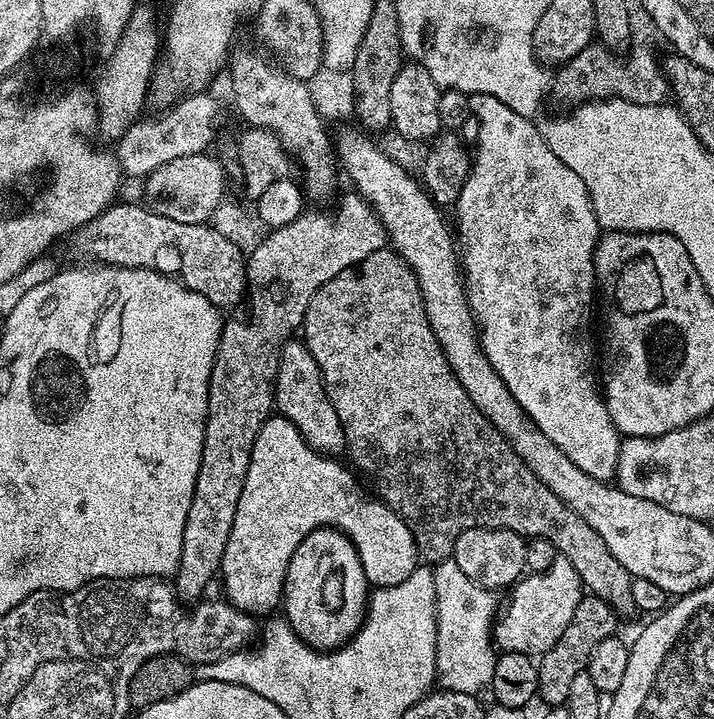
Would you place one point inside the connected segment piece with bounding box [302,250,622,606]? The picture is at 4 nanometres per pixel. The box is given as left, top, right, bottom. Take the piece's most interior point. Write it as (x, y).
(437, 462)

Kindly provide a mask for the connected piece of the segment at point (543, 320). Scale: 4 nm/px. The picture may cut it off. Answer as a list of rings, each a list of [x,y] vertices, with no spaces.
[[[492,102],[487,105],[489,108],[484,108],[480,112],[480,129],[476,132],[476,156],[471,157],[470,167],[468,170],[468,175],[464,177],[462,183],[459,185],[458,191],[460,193],[456,196],[456,228],[454,224],[454,232],[458,237],[458,261],[459,267],[462,269],[462,279],[464,285],[464,292],[468,298],[469,310],[472,312],[472,317],[475,320],[476,327],[478,329],[478,337],[480,345],[483,348],[486,358],[489,359],[490,365],[493,366],[494,370],[497,371],[498,376],[501,378],[502,382],[506,384],[506,389],[510,390],[510,394],[518,402],[518,406],[522,408],[525,414],[532,420],[534,426],[541,431],[542,434],[546,436],[558,448],[562,450],[562,453],[566,454],[566,457],[570,458],[571,462],[574,462],[580,467],[586,474],[592,475],[599,479],[600,481],[607,481],[609,477],[613,475],[614,465],[616,462],[616,455],[620,452],[620,441],[621,437],[618,435],[615,428],[612,426],[611,420],[608,418],[608,411],[604,406],[604,401],[602,399],[601,389],[598,387],[598,380],[592,377],[592,364],[588,361],[588,319],[591,318],[592,312],[588,309],[588,303],[591,302],[592,296],[588,293],[588,268],[590,272],[590,256],[588,260],[588,251],[592,248],[592,243],[596,240],[596,235],[602,232],[600,224],[596,220],[596,215],[592,209],[591,202],[588,201],[588,197],[584,195],[583,191],[569,177],[566,175],[563,168],[556,163],[556,160],[553,158],[552,153],[549,152],[546,145],[544,145],[543,139],[539,135],[536,136],[532,133],[531,123],[525,122],[523,119],[517,118],[504,104],[499,102]]]

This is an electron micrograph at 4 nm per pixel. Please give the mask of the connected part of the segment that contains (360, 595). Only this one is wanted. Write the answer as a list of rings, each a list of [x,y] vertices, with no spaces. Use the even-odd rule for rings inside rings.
[[[325,526],[311,532],[298,546],[298,550],[294,550],[290,566],[284,575],[282,612],[302,643],[317,650],[335,650],[348,643],[364,623],[369,595],[370,585],[364,576],[356,547],[343,532],[335,527]]]

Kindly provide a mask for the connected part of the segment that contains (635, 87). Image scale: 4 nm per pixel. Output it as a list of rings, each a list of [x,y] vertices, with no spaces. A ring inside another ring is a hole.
[[[600,46],[582,49],[574,59],[557,71],[560,73],[556,80],[554,76],[554,92],[564,100],[576,100],[575,102],[588,97],[593,101],[614,99],[636,104],[663,105],[669,99],[670,85],[658,67],[658,60],[656,64],[650,53],[636,52],[624,61],[612,60],[611,56],[613,55],[609,51]]]

